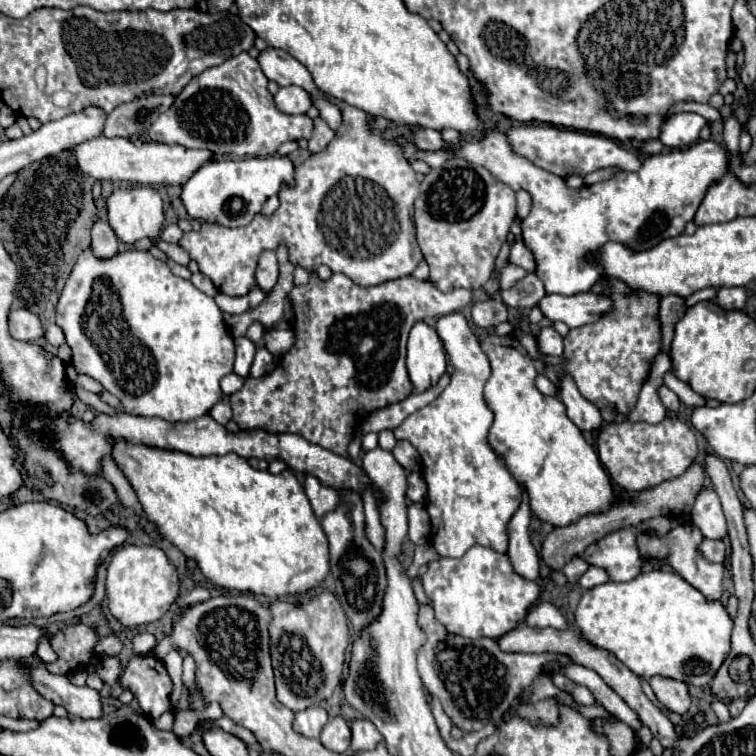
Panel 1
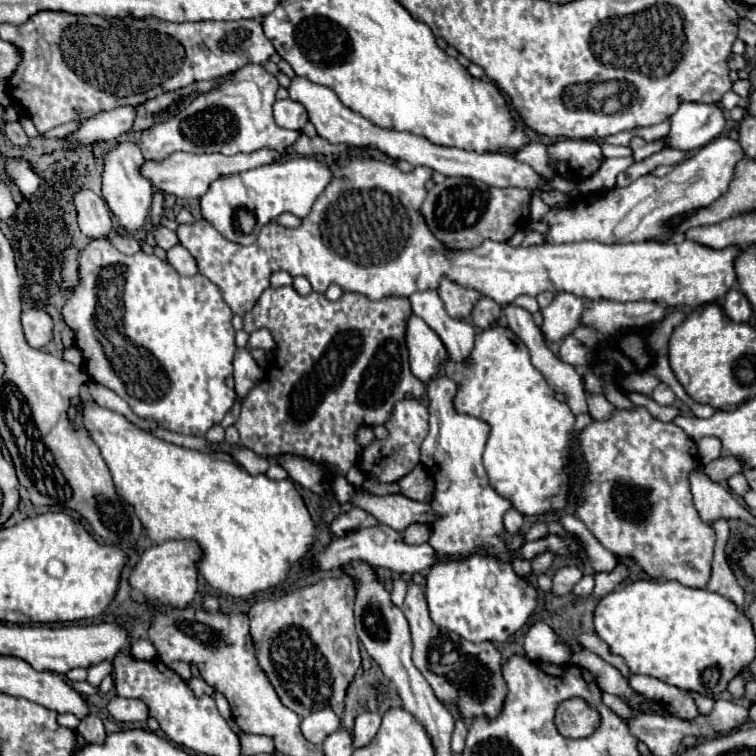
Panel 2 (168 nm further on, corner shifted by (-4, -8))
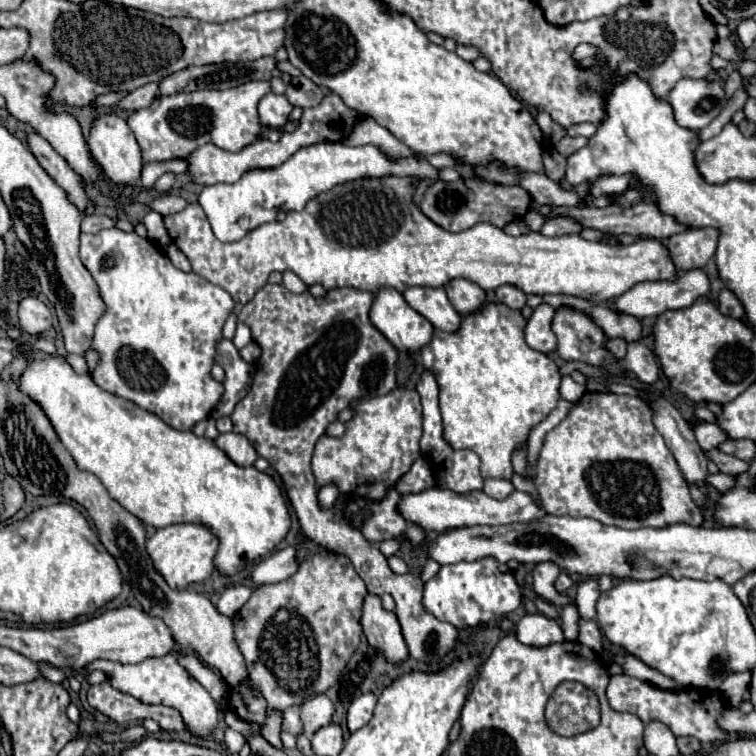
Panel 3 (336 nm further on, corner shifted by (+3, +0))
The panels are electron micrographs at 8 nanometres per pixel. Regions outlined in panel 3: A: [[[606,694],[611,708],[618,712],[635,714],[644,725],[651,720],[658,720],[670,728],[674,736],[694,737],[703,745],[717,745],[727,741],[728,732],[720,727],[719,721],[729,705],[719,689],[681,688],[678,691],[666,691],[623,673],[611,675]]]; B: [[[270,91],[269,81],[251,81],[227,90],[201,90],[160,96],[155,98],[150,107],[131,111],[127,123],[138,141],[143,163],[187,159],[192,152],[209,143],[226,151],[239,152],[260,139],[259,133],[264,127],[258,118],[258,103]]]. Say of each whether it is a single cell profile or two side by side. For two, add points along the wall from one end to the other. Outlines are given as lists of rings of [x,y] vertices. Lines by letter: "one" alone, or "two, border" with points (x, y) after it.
A: one
B: one

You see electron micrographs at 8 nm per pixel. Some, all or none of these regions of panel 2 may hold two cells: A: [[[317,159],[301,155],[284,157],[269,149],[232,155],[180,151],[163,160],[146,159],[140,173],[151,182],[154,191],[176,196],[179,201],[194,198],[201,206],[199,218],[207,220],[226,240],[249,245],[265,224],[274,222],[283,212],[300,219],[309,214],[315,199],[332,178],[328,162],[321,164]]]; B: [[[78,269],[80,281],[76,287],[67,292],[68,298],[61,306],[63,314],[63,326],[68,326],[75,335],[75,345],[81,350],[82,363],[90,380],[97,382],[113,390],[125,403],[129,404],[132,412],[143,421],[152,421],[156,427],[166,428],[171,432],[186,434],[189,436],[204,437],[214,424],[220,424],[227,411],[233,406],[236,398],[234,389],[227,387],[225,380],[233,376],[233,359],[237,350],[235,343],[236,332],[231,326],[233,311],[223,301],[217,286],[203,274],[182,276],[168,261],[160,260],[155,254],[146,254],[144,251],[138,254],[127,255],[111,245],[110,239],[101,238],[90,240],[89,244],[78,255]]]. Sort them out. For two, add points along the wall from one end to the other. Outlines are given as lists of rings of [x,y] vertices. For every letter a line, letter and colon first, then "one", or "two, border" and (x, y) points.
A: two, border (283, 157), (238, 173), (229, 173), (217, 177), (196, 201)
B: one

